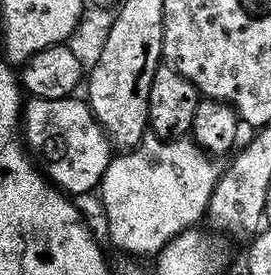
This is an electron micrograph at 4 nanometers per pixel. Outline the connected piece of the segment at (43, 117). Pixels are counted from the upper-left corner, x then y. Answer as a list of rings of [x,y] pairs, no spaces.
[[[31,99],[24,108],[24,132],[25,128],[25,147],[32,153],[37,167],[45,173],[51,185],[57,186],[63,193],[69,194],[71,197],[82,196],[85,192],[92,191],[93,188],[95,191],[101,185],[102,177],[105,176],[106,171],[110,168],[112,159],[110,147],[112,147],[112,144],[107,135],[102,131],[97,118],[93,116],[93,112],[85,99]]]

